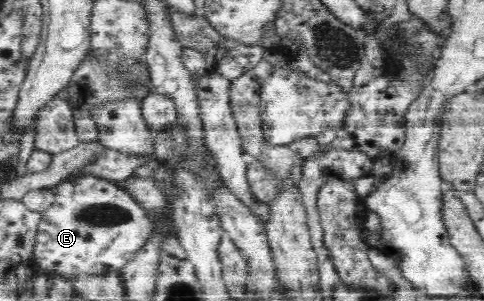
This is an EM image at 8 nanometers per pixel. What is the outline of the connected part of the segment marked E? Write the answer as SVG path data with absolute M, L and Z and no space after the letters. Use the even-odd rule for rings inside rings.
M90 173L77 174L52 188L55 193L54 203L46 211L41 212L42 221L38 227L34 259L40 265L40 271L78 277L78 275L103 275L117 272L126 266L154 236L158 234L158 226L150 220L146 208L134 199L130 192L120 188L115 182Z

